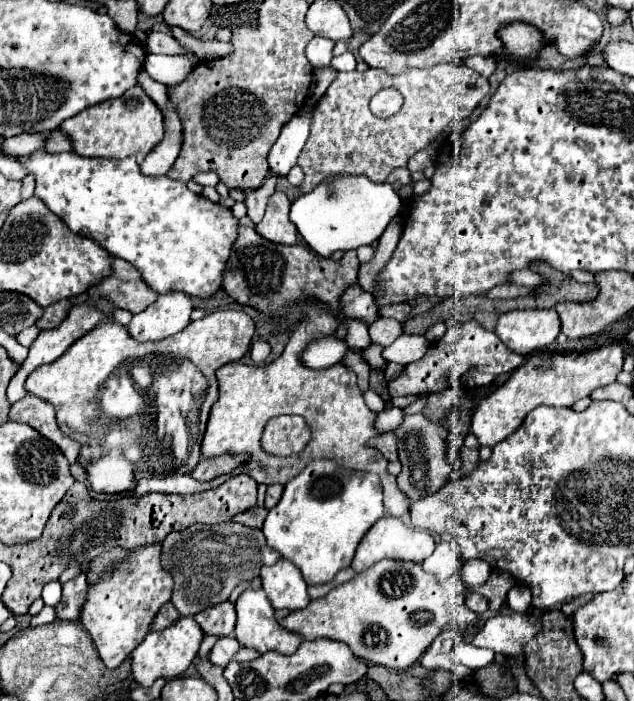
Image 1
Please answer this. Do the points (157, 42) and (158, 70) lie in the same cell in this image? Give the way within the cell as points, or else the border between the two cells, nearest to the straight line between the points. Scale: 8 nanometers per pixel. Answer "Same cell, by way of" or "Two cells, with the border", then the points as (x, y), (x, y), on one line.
Two cells, with the border (147, 53), (183, 55), (189, 52)

